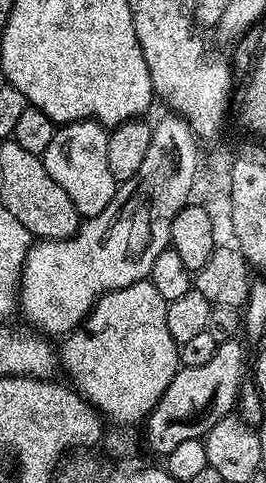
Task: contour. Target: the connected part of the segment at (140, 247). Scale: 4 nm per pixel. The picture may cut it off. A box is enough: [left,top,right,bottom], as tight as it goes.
[18,115,201,335]

